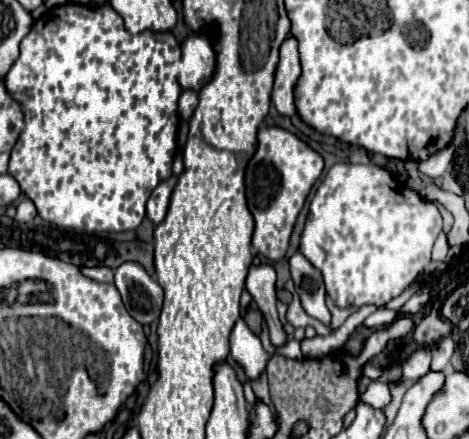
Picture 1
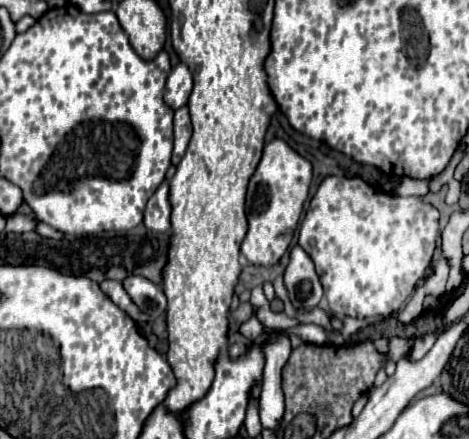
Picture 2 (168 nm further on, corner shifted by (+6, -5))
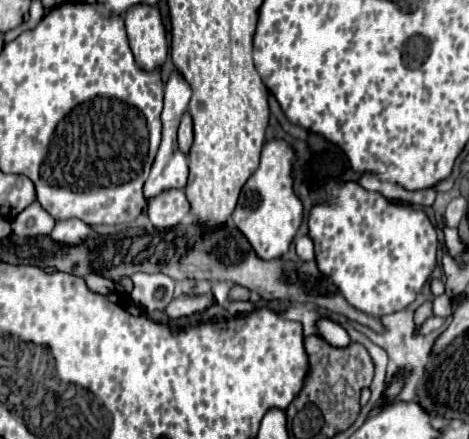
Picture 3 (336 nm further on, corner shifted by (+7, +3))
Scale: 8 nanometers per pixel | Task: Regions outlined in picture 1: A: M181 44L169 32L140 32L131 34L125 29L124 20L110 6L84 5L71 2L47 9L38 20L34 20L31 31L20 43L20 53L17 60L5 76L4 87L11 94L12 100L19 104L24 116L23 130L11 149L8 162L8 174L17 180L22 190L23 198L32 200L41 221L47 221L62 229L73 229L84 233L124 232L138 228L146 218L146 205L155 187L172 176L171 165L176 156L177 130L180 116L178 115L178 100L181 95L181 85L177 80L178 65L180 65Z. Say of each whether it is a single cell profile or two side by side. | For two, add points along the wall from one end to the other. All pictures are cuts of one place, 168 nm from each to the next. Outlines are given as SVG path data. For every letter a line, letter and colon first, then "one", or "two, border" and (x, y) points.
A: one

